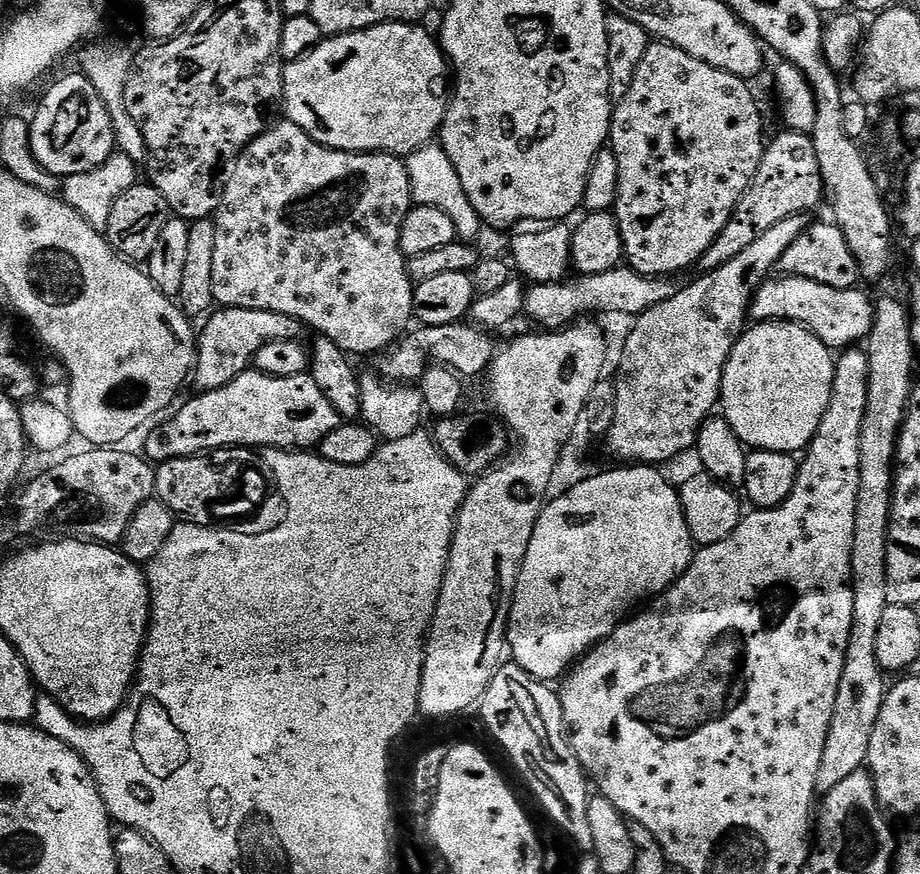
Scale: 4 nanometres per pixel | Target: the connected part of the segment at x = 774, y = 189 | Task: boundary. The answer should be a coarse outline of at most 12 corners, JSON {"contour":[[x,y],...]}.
{"contour":[[807,132],[764,149],[731,222],[700,259],[704,272],[738,258],[782,218],[825,199]]}

